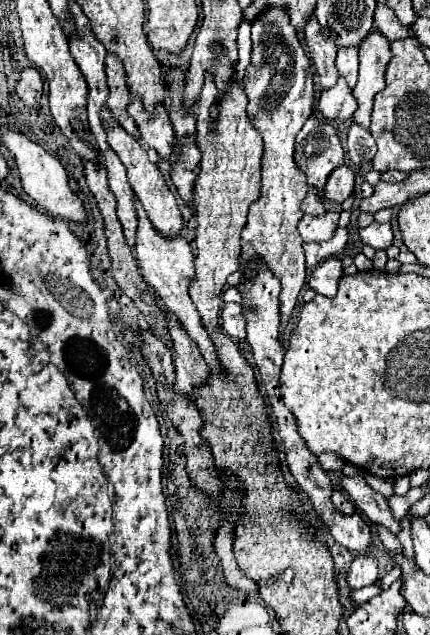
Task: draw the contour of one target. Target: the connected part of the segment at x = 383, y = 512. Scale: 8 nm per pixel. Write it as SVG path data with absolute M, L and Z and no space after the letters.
M341 475L341 487L347 493L347 497L359 507L359 511L369 521L373 521L373 523L389 529L395 535L401 531L401 523L393 517L393 511L389 509L389 501L381 493L375 493L365 483L365 479Z

